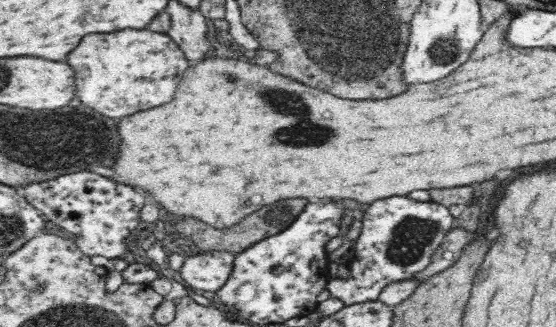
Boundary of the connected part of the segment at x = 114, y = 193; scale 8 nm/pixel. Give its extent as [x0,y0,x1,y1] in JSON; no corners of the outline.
[24,171,144,258]

